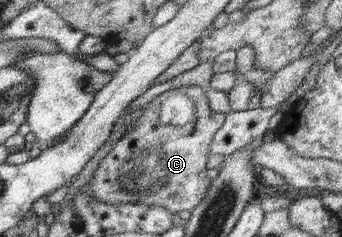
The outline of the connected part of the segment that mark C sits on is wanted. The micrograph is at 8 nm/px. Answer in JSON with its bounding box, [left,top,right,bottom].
[90,101,226,213]

